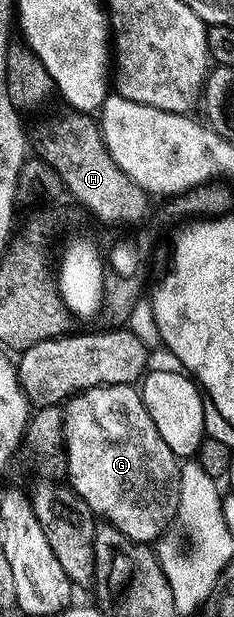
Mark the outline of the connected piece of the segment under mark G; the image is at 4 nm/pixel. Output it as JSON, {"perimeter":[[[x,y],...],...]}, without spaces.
{"perimeter":[[[130,384],[88,388],[67,401],[64,411],[66,482],[85,509],[100,517],[132,541],[155,543],[175,521],[180,465],[178,457],[161,438],[143,402],[141,391]]]}

